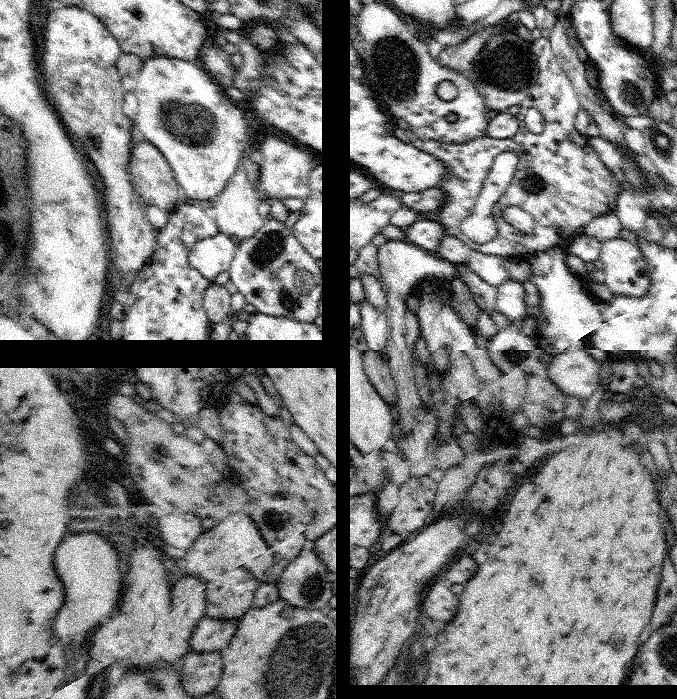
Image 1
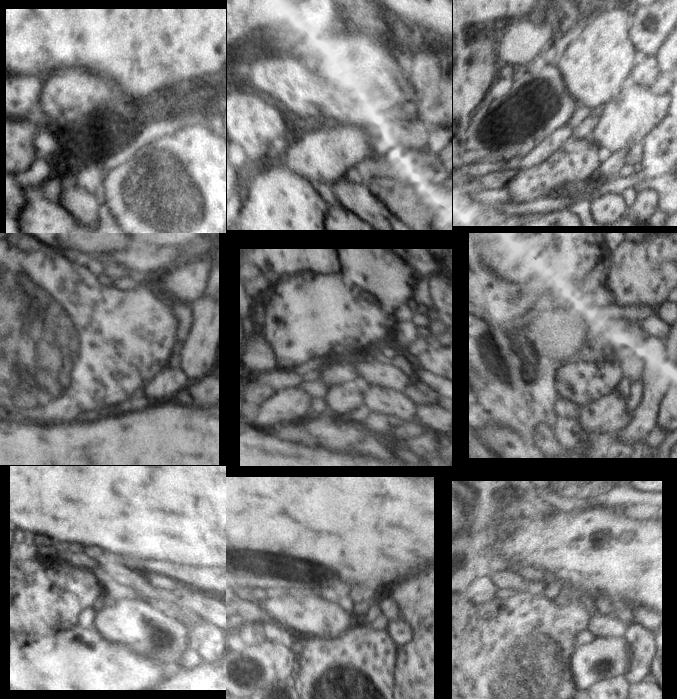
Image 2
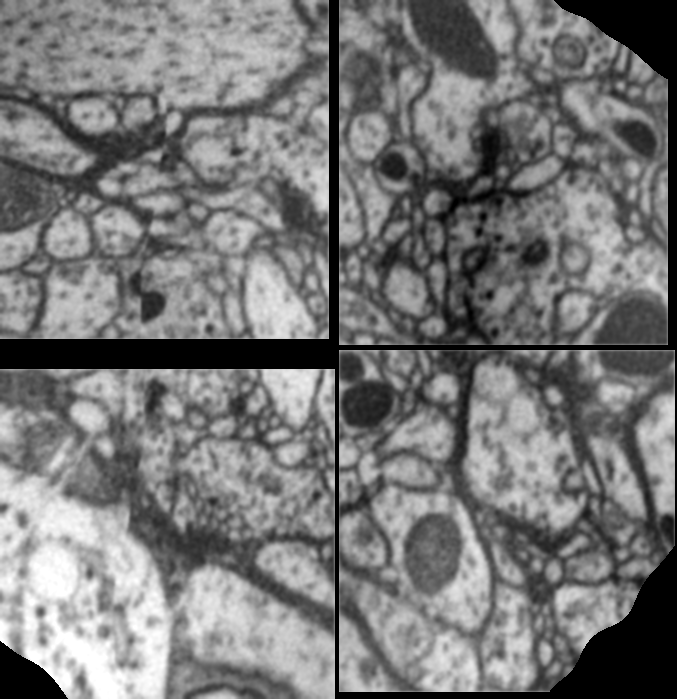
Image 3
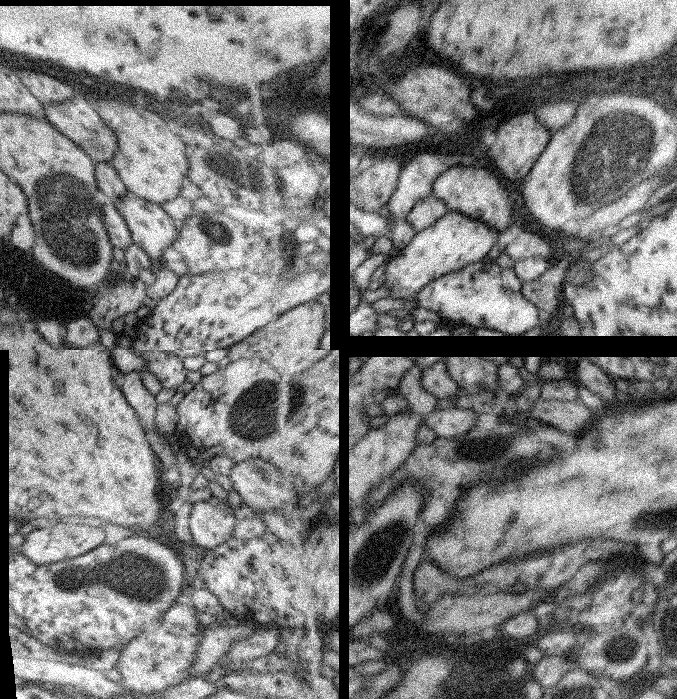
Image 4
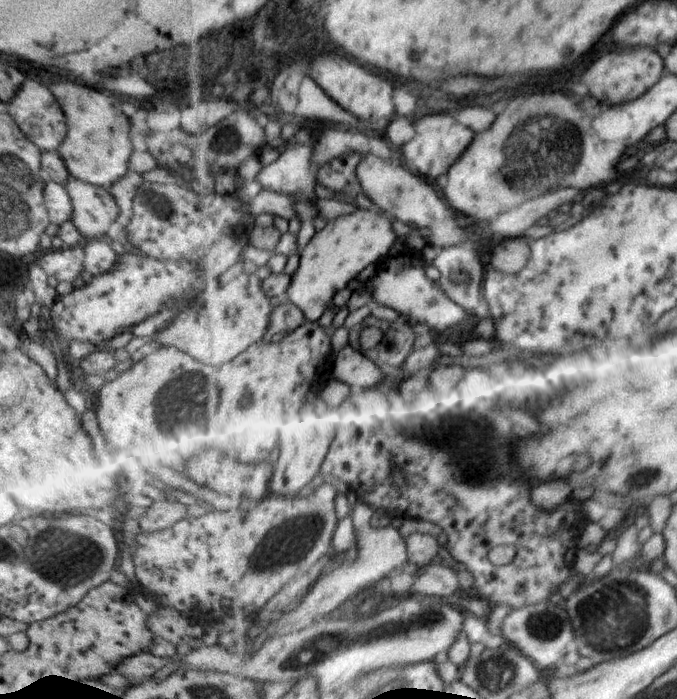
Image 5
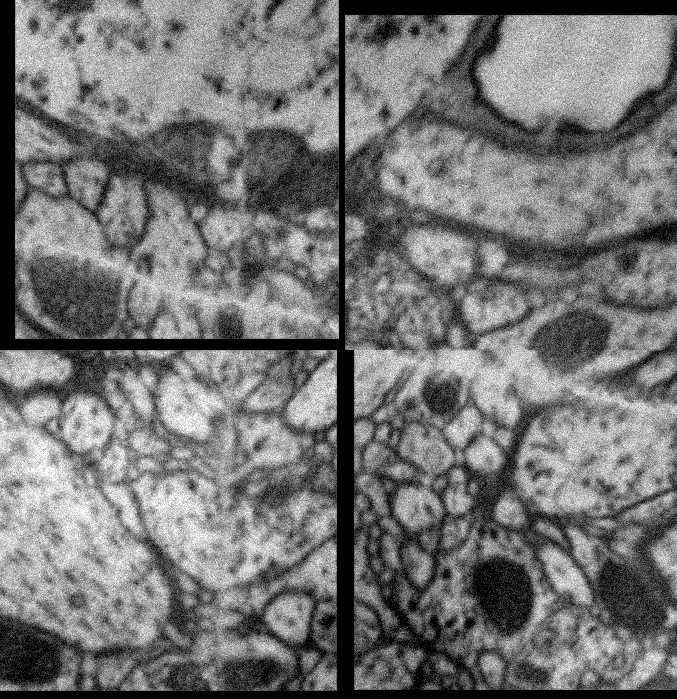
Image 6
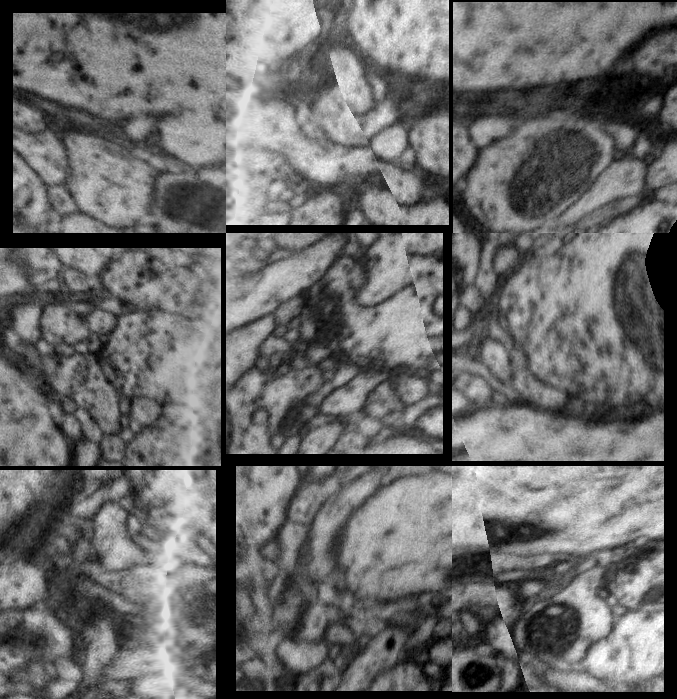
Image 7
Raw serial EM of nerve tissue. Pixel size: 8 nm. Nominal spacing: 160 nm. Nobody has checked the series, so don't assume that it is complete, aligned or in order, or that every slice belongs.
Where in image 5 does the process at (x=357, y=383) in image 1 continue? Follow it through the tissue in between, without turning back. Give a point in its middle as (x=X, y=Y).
(x=330, y=264)

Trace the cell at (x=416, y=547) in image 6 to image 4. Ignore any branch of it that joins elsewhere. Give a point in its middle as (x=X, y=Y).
(x=449, y=424)

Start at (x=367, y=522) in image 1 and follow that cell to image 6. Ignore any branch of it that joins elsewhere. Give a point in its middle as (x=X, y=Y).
(x=175, y=333)

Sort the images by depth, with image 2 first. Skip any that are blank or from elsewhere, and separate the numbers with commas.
2, 7, 4, 5, 6, 3, 1

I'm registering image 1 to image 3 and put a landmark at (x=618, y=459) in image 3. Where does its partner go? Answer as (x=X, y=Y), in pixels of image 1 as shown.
(x=396, y=47)

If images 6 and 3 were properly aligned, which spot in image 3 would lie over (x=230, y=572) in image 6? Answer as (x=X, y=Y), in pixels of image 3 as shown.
(x=296, y=133)

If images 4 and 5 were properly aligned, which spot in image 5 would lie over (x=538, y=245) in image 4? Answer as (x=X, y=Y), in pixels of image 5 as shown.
(x=459, y=232)

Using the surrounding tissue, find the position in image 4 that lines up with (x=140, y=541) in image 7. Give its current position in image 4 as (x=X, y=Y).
(x=199, y=476)

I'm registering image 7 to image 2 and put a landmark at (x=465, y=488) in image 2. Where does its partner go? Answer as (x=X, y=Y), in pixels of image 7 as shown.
(x=268, y=537)

